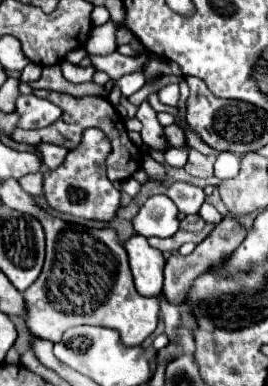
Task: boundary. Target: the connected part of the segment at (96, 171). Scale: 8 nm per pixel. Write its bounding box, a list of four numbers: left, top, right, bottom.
[43,128,119,222]

